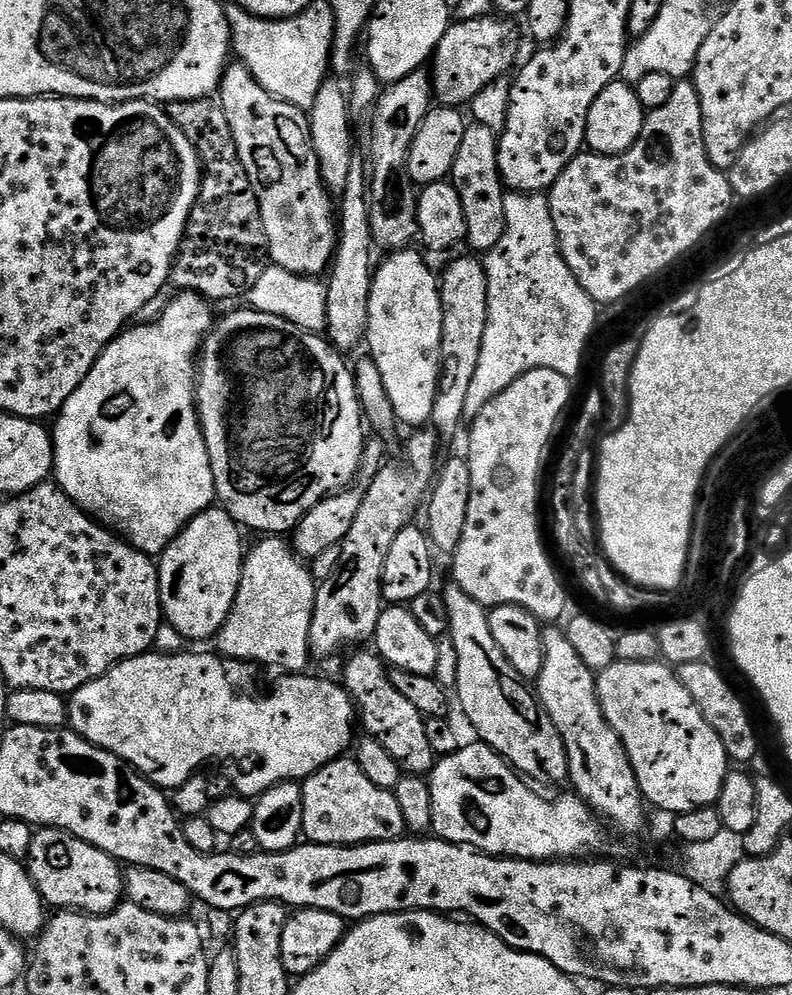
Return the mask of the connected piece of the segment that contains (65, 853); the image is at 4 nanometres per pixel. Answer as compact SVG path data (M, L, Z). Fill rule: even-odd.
M40 828L33 835L26 867L45 905L56 910L104 916L113 912L125 899L124 872L120 861L57 828Z

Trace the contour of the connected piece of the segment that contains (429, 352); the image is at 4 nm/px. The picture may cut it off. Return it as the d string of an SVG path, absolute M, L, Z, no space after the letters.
M409 246L387 253L384 261L379 261L372 278L372 289L370 290L370 310L368 311L368 334L366 337L366 348L370 351L370 359L378 366L378 374L382 374L382 382L386 382L386 394L390 394L390 402L394 406L394 414L401 425L409 424L409 429L416 430L427 425L432 418L436 392L440 389L440 347L442 346L442 302L440 301L440 281L437 273L432 273L432 268L415 252L415 247Z

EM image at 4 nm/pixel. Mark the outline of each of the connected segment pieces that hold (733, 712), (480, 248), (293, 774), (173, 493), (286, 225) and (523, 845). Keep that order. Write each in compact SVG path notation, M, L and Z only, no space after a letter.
M703 659L679 665L675 669L676 677L680 679L682 686L686 686L686 690L690 690L690 698L694 698L698 710L702 710L702 718L710 722L714 734L722 738L722 746L729 761L736 763L737 760L740 763L737 765L748 766L744 764L750 763L756 756L756 728L752 725L739 694L728 685L727 678L714 665L708 663L707 659Z
M469 123L466 134L462 134L462 147L458 149L458 158L454 158L450 183L458 190L458 198L462 198L462 214L466 214L466 234L464 239L473 253L486 254L502 242L502 234L506 234L506 189L500 179L498 166L497 129Z
M149 650L142 656L129 656L120 664L116 664L106 674L86 682L78 691L71 693L68 700L68 724L71 731L74 731L84 740L88 740L94 746L114 754L118 759L123 760L130 768L136 769L145 780L151 780L161 790L175 790L183 786L195 773L199 773L211 760L229 760L232 763L232 784L237 793L245 798L259 798L266 790L270 790L279 784L289 782L303 782L313 776L322 766L341 759L344 752L353 747L352 723L355 725L358 720L358 713L352 703L352 697L344 689L343 683L332 680L319 680L316 676L309 674L284 674L280 681L269 690L265 696L255 696L252 693L252 672L253 665L242 660L229 660L219 654L211 656L208 652L157 652Z
M180 292L164 308L164 313L153 324L137 323L137 328L129 327L111 340L104 347L104 353L94 362L90 374L70 394L70 398L55 417L56 428L51 429L52 449L54 450L54 480L60 488L72 499L81 510L88 513L93 520L107 526L111 531L127 540L132 547L153 558L159 557L161 552L168 549L168 543L179 534L186 525L198 514L213 507L217 499L214 470L210 466L210 454L206 450L204 431L200 429L200 416L196 412L196 369L197 356L203 345L204 337L212 331L214 315L213 305L205 300L199 292Z
M240 62L233 63L225 69L218 89L218 99L226 118L229 119L242 166L254 186L256 197L260 199L262 226L266 226L271 263L299 276L323 277L331 269L333 257L336 255L338 220L334 215L333 197L320 177L307 113L269 94L253 77L247 65Z
M475 742L476 744L465 743L454 754L439 757L436 761L436 767L430 773L430 787L432 789L432 805L434 806L434 814L432 815L431 831L435 833L441 840L449 840L452 844L467 846L475 851L484 852L488 856L498 856L501 858L511 858L514 860L543 860L545 862L556 862L561 858L584 858L587 852L600 852L608 844L608 836L604 833L605 825L601 823L595 812L589 808L585 800L580 799L575 794L569 796L560 796L551 804L544 796L539 796L535 792L537 789L530 786L527 779L521 778L516 769L512 767L508 761L498 755L493 748L489 748L483 742Z

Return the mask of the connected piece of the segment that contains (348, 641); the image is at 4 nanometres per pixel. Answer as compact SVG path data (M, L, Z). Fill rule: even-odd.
M416 430L411 435L404 448L404 465L385 466L374 479L367 481L354 526L350 526L350 534L346 534L340 544L340 567L330 574L330 578L319 581L310 622L313 661L328 660L343 648L363 645L360 644L363 640L371 641L376 635L378 618L385 607L382 566L386 566L386 554L390 554L390 545L401 530L406 530L415 521L412 519L419 508L421 511L438 475L436 459L442 447L440 437L432 430Z

